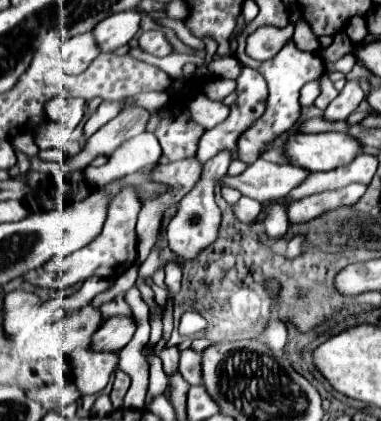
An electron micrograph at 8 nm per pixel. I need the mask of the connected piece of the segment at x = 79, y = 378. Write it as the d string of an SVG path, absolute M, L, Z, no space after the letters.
M80 345L72 353L72 365L74 365L78 391L82 395L92 395L92 393L100 393L106 387L112 371L118 365L118 355L90 351L88 347Z

